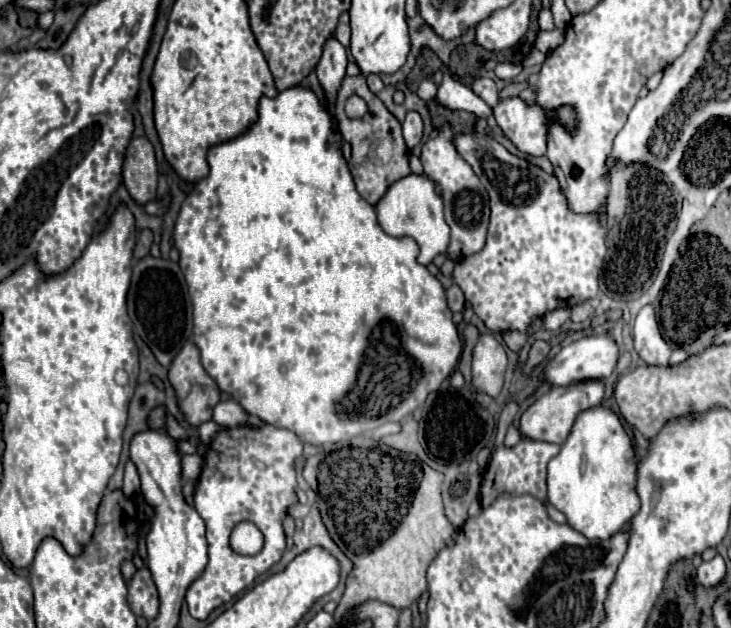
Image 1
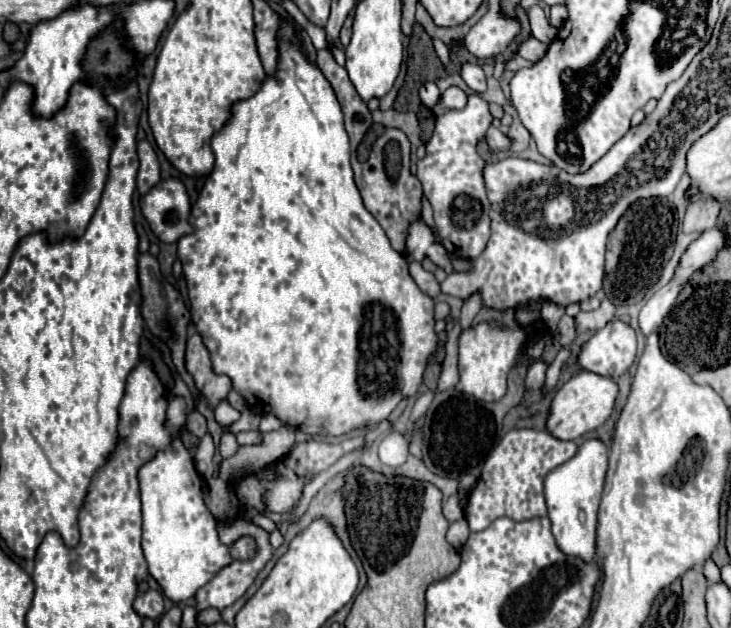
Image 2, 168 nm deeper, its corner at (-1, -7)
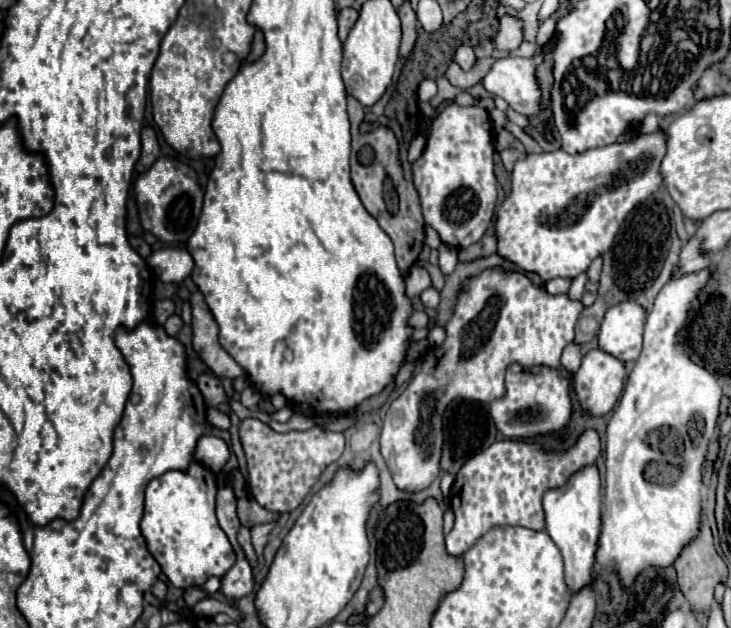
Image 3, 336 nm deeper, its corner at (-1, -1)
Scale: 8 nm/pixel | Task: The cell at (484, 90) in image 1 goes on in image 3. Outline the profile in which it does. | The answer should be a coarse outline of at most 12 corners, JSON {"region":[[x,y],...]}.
{"region":[[459,47],[455,63],[463,71],[475,65],[475,53],[471,47]]}

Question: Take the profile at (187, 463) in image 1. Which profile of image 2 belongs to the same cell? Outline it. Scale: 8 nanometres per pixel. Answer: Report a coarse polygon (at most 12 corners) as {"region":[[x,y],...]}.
{"region":[[209,433],[195,451],[195,467],[201,477],[215,475],[215,443]]}

